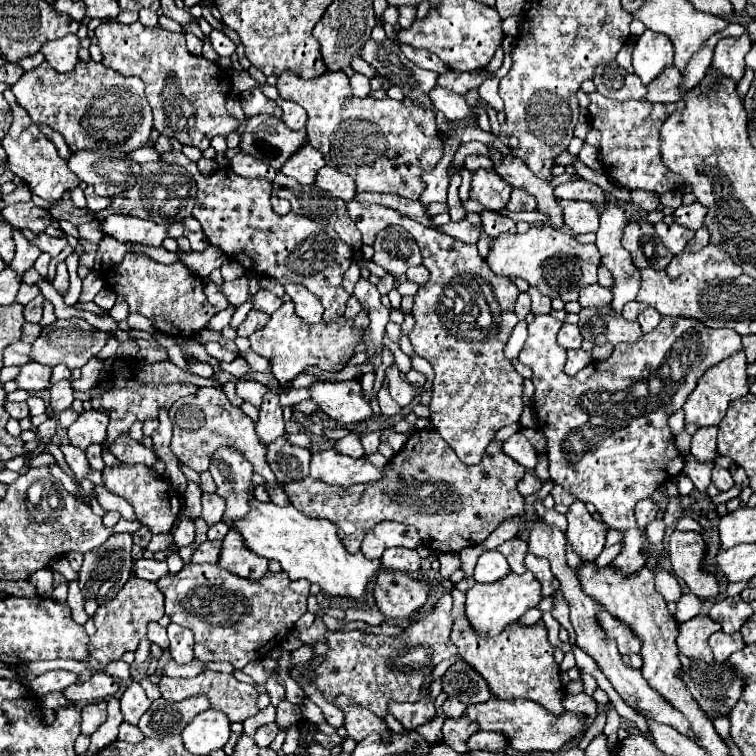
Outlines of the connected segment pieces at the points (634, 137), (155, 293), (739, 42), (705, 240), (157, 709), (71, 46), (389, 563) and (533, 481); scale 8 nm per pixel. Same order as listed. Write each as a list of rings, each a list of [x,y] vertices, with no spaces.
[[[590,93],[590,107],[588,113],[592,117],[592,125],[602,133],[602,141],[600,141],[600,155],[602,155],[602,165],[608,177],[612,177],[616,183],[628,187],[628,189],[642,189],[642,191],[664,191],[664,187],[678,187],[680,177],[672,171],[668,171],[668,167],[664,167],[664,163],[658,161],[658,141],[660,141],[660,133],[658,129],[662,127],[664,119],[682,109],[684,103],[650,103],[650,101],[616,101],[616,99],[608,99],[600,93]]]
[[[128,253],[120,267],[108,273],[108,279],[112,279],[112,289],[116,295],[126,297],[130,313],[136,311],[150,317],[158,331],[200,331],[216,315],[216,307],[206,301],[204,281],[182,263],[162,265],[146,255]]]
[[[740,35],[738,39],[722,39],[716,45],[712,67],[720,71],[724,77],[730,77],[734,81],[740,81],[744,75],[744,55],[750,51],[752,43],[748,41],[748,35]]]
[[[702,227],[702,229],[696,231],[696,235],[694,235],[692,241],[688,243],[688,247],[694,249],[694,247],[704,247],[704,245],[708,245],[708,243],[710,243],[710,231],[708,231],[706,227]]]
[[[204,695],[188,697],[180,703],[158,699],[150,705],[150,709],[140,719],[138,727],[146,737],[168,737],[180,735],[182,729],[202,711],[210,709],[210,703]]]
[[[66,35],[62,39],[54,39],[50,43],[44,43],[40,49],[46,57],[46,61],[60,73],[68,73],[76,67],[78,63],[78,49],[80,49],[80,39],[76,35]]]
[[[390,547],[384,551],[382,555],[382,565],[386,569],[392,569],[392,571],[402,571],[402,573],[414,573],[420,569],[420,557],[414,549],[406,549],[406,547]]]
[[[526,473],[520,481],[518,481],[518,491],[520,491],[520,495],[522,497],[528,497],[528,495],[532,495],[532,493],[536,493],[536,491],[540,491],[542,489],[542,481],[534,475],[534,473]]]

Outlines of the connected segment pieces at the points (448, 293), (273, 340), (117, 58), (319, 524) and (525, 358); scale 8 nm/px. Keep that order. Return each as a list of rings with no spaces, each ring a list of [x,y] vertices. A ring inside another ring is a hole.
[[[350,201],[346,207],[362,233],[364,245],[372,245],[386,225],[406,227],[414,235],[424,255],[424,267],[430,271],[430,281],[420,285],[414,295],[412,317],[416,323],[408,337],[414,353],[424,357],[436,373],[430,421],[462,463],[478,465],[496,431],[516,423],[524,407],[524,377],[514,371],[504,355],[508,337],[518,323],[514,303],[520,291],[508,277],[496,275],[474,245],[424,227],[384,205]]]
[[[286,301],[278,311],[272,313],[270,321],[262,329],[254,331],[248,339],[250,339],[250,347],[272,363],[272,373],[280,383],[280,389],[288,393],[292,389],[292,381],[308,367],[318,367],[328,373],[336,373],[344,369],[344,365],[348,365],[348,361],[354,357],[356,345],[362,343],[364,329],[356,327],[354,321],[346,317],[340,317],[332,323],[324,323],[324,321],[316,325],[304,323],[304,319],[294,315],[292,301]]]
[[[140,21],[132,25],[122,25],[122,23],[102,23],[96,27],[96,37],[98,45],[104,53],[104,65],[110,69],[120,71],[122,75],[138,75],[144,85],[146,85],[146,99],[152,107],[154,113],[154,129],[158,129],[160,135],[166,137],[176,137],[182,145],[194,145],[200,151],[210,147],[212,137],[222,135],[226,137],[228,133],[238,129],[238,121],[228,113],[226,109],[226,97],[228,97],[228,81],[230,75],[220,69],[214,61],[208,61],[204,57],[196,57],[186,49],[186,41],[182,33],[170,33],[162,27],[144,27]]]
[[[258,499],[252,501],[252,511],[248,511],[246,517],[234,519],[234,529],[244,537],[244,545],[254,551],[260,557],[276,559],[282,569],[288,573],[290,579],[308,579],[310,583],[318,583],[326,595],[340,595],[340,597],[352,597],[362,599],[366,585],[370,577],[374,577],[380,571],[380,561],[370,561],[362,553],[348,553],[342,545],[342,541],[336,535],[336,525],[332,525],[326,519],[312,519],[298,511],[294,505],[276,505],[276,503],[260,503]]]
[[[536,315],[528,325],[528,339],[518,355],[520,363],[528,365],[534,371],[534,407],[538,425],[542,425],[542,433],[548,441],[550,477],[576,499],[590,501],[608,527],[616,527],[626,533],[624,549],[612,563],[620,571],[632,573],[646,565],[644,551],[648,547],[644,533],[636,525],[634,505],[640,499],[650,497],[658,485],[662,485],[666,479],[676,477],[684,469],[684,457],[674,445],[668,417],[682,407],[706,369],[742,349],[742,337],[736,335],[736,331],[728,329],[706,329],[696,319],[662,317],[660,325],[654,331],[644,333],[636,343],[616,345],[610,359],[592,361],[592,365],[586,365],[582,371],[570,377],[564,373],[566,351],[556,343],[556,333],[560,327],[562,321],[554,319],[552,315]]]

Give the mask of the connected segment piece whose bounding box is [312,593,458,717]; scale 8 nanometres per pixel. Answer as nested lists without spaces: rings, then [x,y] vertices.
[[[446,593],[438,599],[432,613],[420,621],[414,621],[402,637],[366,635],[358,629],[350,633],[328,633],[326,661],[314,671],[316,679],[312,679],[312,683],[330,703],[334,703],[338,695],[348,695],[354,703],[370,709],[378,717],[386,715],[390,699],[400,703],[416,703],[420,699],[424,675],[428,675],[440,661],[458,653],[456,645],[450,641],[454,623],[450,609],[452,597]]]

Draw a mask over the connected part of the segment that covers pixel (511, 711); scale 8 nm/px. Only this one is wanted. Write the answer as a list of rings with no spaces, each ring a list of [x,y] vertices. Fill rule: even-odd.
[[[490,697],[484,703],[470,705],[466,715],[480,725],[482,731],[498,731],[504,733],[510,741],[510,747],[522,753],[534,753],[534,751],[558,751],[568,741],[580,737],[584,729],[584,717],[572,711],[564,711],[564,715],[552,715],[550,711],[544,711],[538,703],[528,703],[528,699],[496,699]]]

